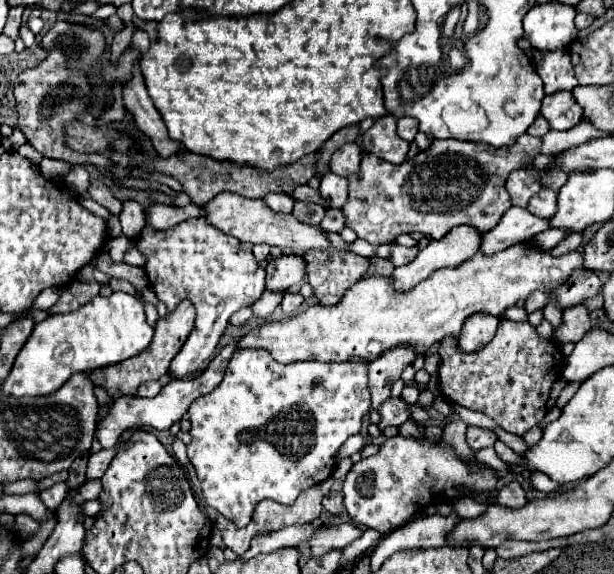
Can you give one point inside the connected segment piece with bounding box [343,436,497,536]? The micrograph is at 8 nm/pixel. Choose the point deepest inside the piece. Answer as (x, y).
(382, 492)

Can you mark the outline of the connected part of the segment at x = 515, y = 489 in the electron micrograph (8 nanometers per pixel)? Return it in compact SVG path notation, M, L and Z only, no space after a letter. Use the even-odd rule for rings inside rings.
M513 480L505 488L501 488L499 496L497 496L497 504L501 504L503 508L523 508L527 504L527 498L525 498L521 484L517 480Z

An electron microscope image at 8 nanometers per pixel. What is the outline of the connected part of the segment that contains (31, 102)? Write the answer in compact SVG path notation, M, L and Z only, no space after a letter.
M55 22L53 28L43 36L41 46L49 52L47 60L37 68L25 70L15 80L17 128L25 134L27 144L31 144L45 158L63 160L69 164L95 164L99 158L97 154L79 154L65 146L63 126L87 112L87 102L91 98L91 86L87 80L93 66L105 52L103 34L83 24Z

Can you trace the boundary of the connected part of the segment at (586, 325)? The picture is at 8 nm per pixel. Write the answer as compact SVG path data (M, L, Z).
M577 304L563 310L563 322L561 326L555 328L553 336L559 344L579 342L581 336L585 336L589 328L591 328L591 320L589 320L587 308L583 304Z

